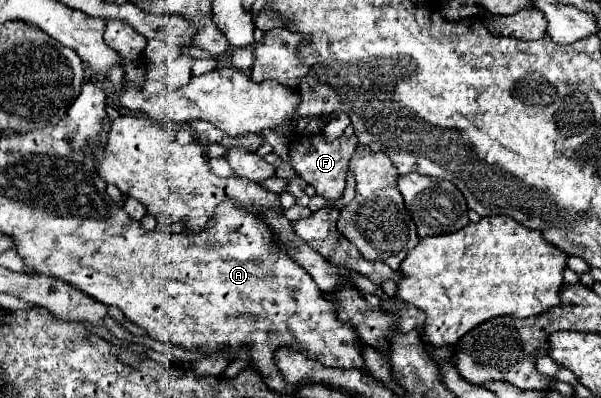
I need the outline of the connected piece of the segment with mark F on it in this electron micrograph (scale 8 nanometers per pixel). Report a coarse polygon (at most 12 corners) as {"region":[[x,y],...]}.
{"region":[[309,134],[291,166],[323,198],[345,190],[357,136]]}

